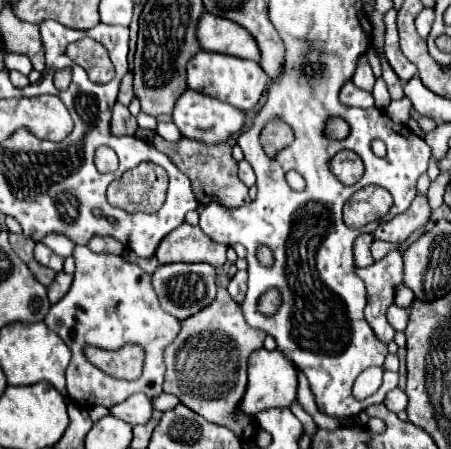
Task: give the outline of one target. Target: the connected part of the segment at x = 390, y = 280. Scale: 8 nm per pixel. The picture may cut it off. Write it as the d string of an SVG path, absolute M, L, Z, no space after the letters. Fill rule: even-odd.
M398 250L386 254L386 258L374 262L368 268L356 270L356 274L364 280L368 288L368 304L364 316L374 328L376 336L386 344L394 338L394 328L386 320L386 310L394 304L396 286L404 282L402 270L402 254Z

